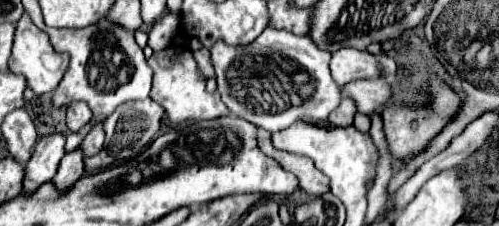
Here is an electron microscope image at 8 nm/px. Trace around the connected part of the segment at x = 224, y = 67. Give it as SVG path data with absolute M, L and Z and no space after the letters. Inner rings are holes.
M268 26L258 40L246 46L230 46L218 40L210 48L210 62L228 110L268 132L284 130L298 118L326 120L342 102L340 86L330 76L330 52L318 50L310 36L294 36Z

